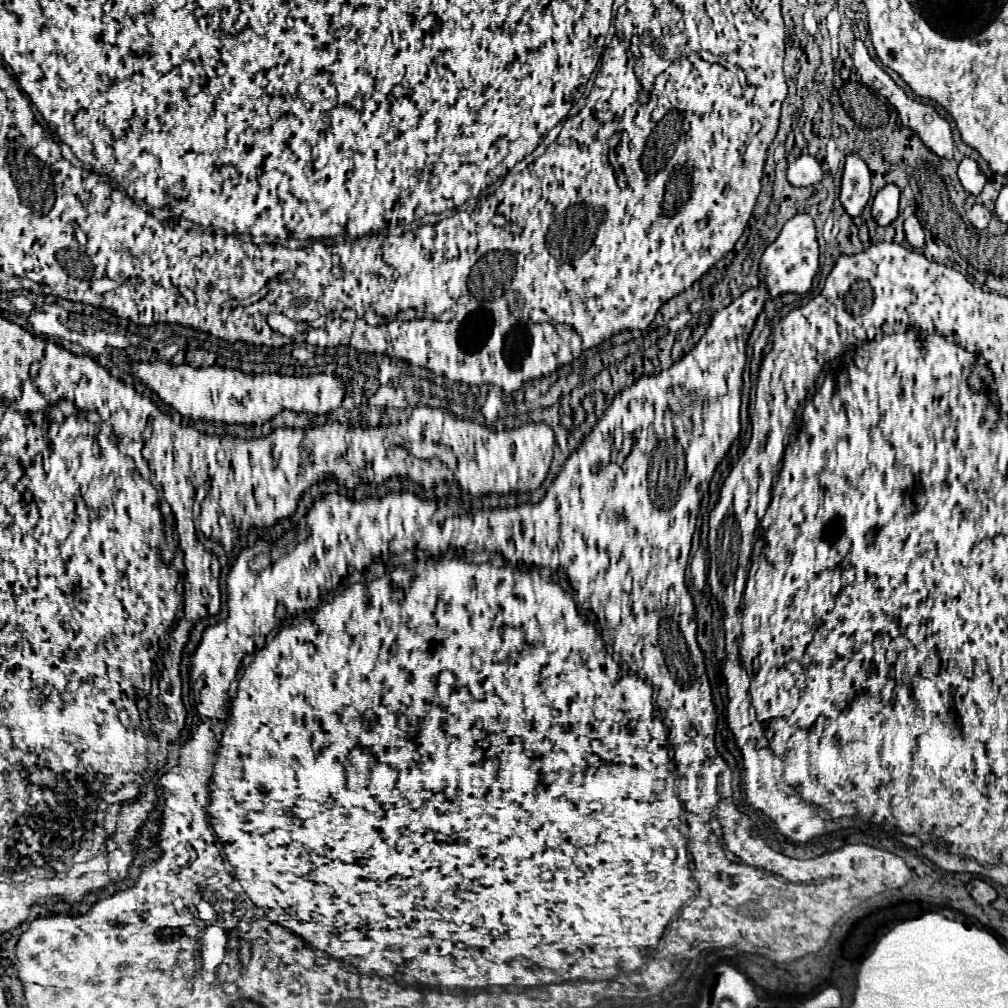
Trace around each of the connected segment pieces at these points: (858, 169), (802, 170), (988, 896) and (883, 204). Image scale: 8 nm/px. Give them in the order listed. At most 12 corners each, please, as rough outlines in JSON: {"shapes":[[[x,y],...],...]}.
{"shapes":[[[847,154],[841,204],[859,216],[871,196],[871,174],[857,154]],[[803,154],[787,168],[787,180],[807,187],[825,176],[821,164]],[[973,878],[967,892],[977,904],[989,904],[997,898],[995,888]],[[899,188],[877,192],[871,212],[879,226],[897,218]]]}

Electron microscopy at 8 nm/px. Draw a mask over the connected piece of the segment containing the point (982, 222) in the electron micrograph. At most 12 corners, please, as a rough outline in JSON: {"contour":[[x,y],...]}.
{"contour":[[975,202],[967,218],[977,230],[989,224],[991,212]]}

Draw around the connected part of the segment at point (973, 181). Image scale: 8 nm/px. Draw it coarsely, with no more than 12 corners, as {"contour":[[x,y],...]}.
{"contour":[[963,158],[957,174],[967,192],[981,194],[987,182],[975,160]]}

